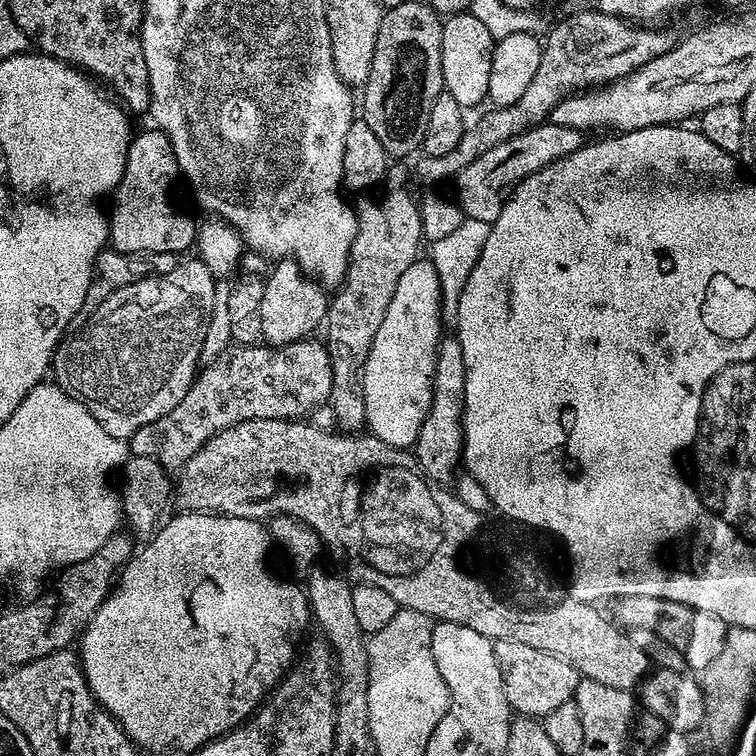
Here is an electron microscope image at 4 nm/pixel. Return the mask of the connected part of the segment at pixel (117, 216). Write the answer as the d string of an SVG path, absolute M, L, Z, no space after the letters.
M148 126L145 132L137 131L128 143L128 157L120 185L114 190L112 212L110 211L110 244L120 252L174 252L183 254L197 243L197 221L192 221L186 213L180 212L178 205L172 201L172 191L176 188L176 180L181 179L178 158L174 154L174 146L170 146L170 138L155 126Z

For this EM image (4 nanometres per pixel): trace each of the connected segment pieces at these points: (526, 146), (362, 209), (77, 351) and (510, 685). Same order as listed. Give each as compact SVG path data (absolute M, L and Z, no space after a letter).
M545 122L532 125L514 138L498 142L498 146L490 146L486 154L478 154L478 158L474 158L470 166L456 173L454 183L456 192L460 195L459 208L467 219L481 220L490 226L498 218L498 214L502 214L504 201L521 180L542 170L550 162L564 158L566 154L574 154L574 150L578 150L581 143L582 134L578 130Z
M396 162L384 174L382 183L371 194L355 197L356 237L350 246L348 269L340 287L328 302L328 314L322 332L328 335L326 347L332 359L332 389L328 404L332 416L344 430L360 430L366 424L366 398L364 397L364 371L370 346L394 290L398 278L421 255L423 234L420 205L408 193L408 172L403 163Z
M193 258L161 276L112 288L109 296L83 317L84 325L76 336L69 335L56 345L50 365L55 383L83 400L106 434L131 441L142 426L170 414L196 379L216 283L217 277L203 261Z
M498 640L494 644L496 665L502 670L502 690L506 690L506 702L513 713L529 718L543 718L562 702L573 699L581 675L576 667L558 654L546 650L534 650L526 642Z

